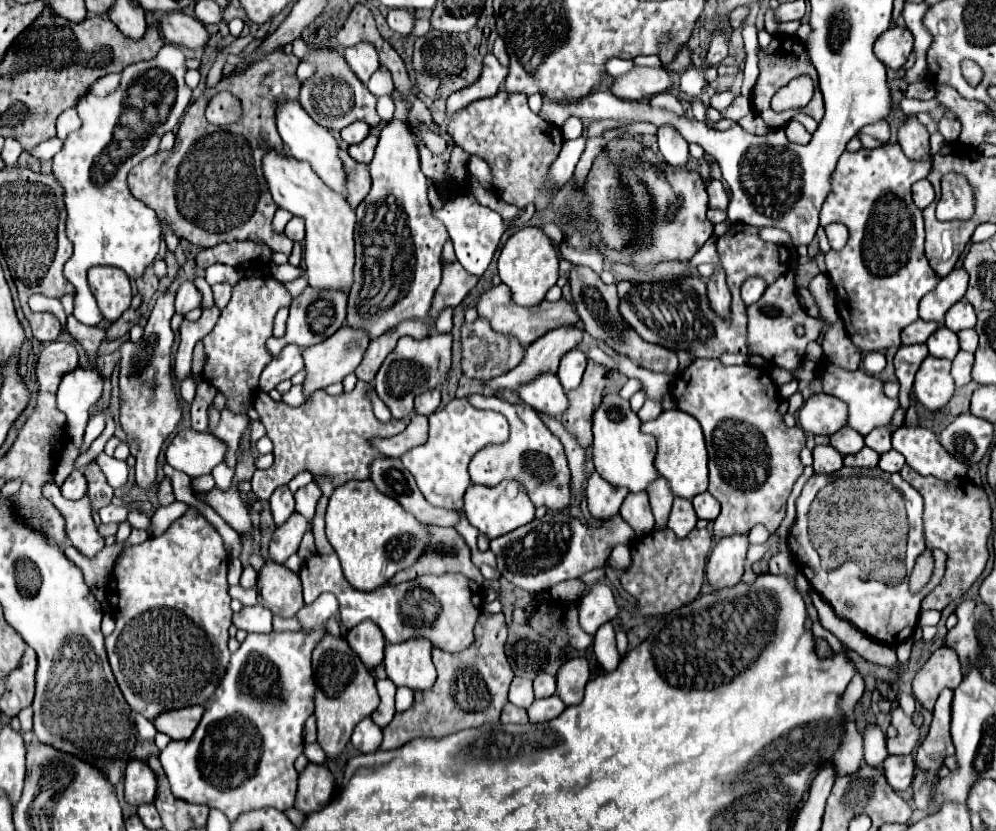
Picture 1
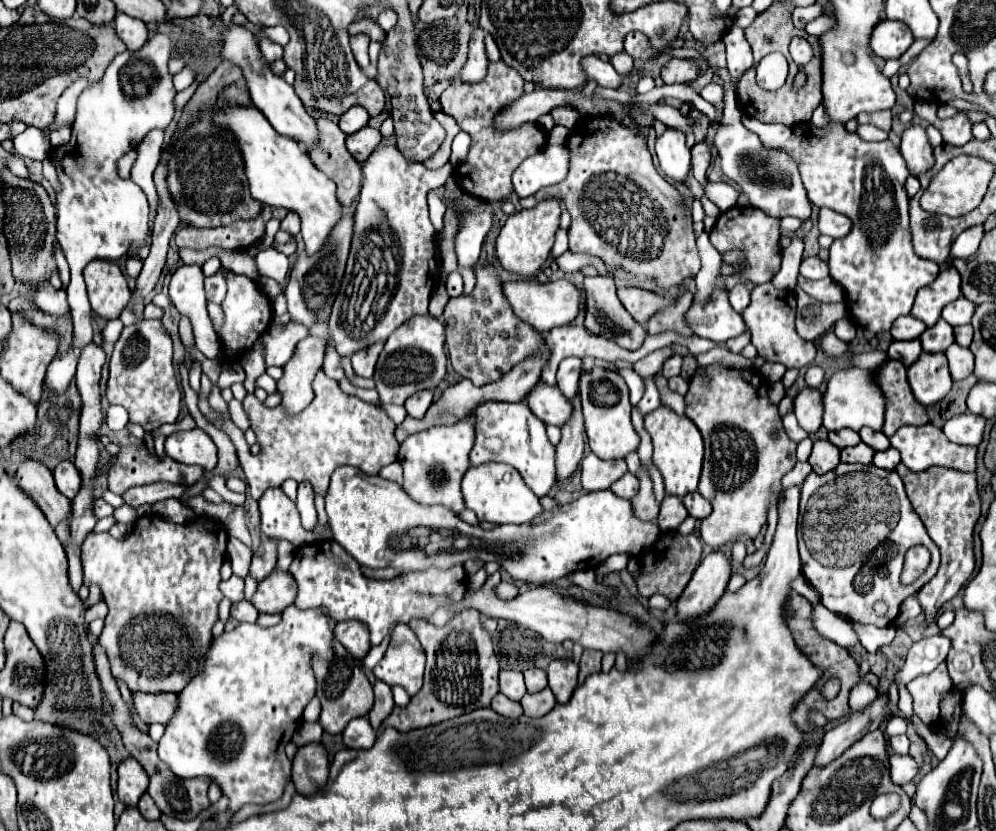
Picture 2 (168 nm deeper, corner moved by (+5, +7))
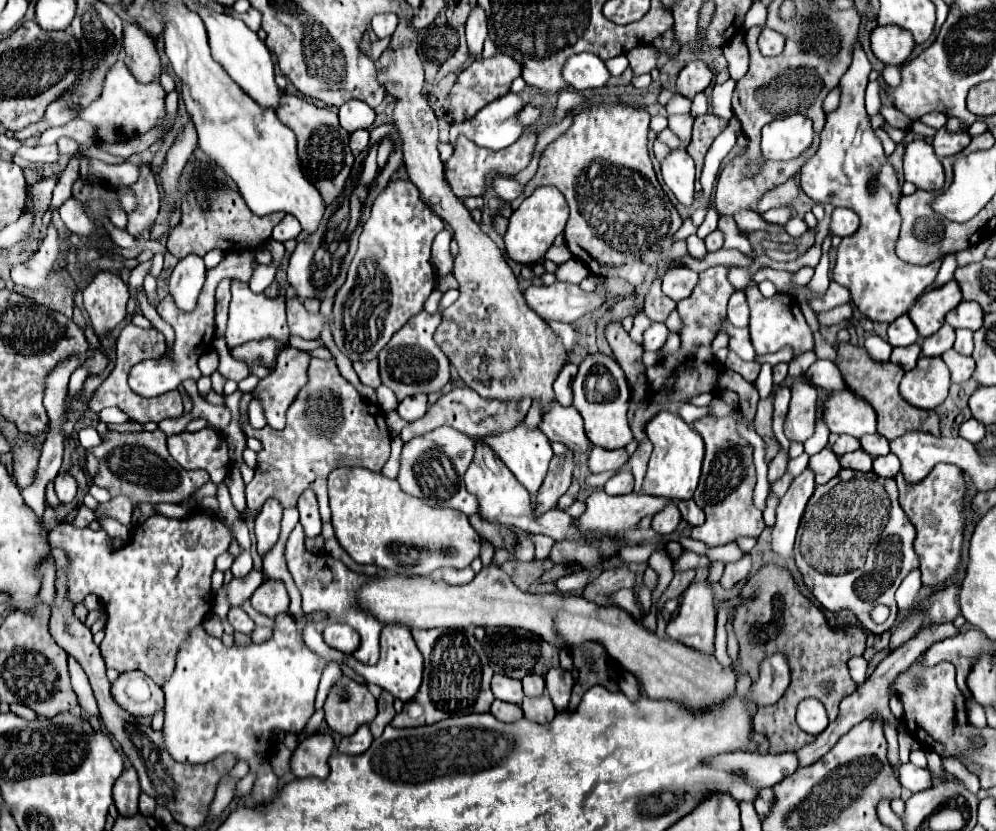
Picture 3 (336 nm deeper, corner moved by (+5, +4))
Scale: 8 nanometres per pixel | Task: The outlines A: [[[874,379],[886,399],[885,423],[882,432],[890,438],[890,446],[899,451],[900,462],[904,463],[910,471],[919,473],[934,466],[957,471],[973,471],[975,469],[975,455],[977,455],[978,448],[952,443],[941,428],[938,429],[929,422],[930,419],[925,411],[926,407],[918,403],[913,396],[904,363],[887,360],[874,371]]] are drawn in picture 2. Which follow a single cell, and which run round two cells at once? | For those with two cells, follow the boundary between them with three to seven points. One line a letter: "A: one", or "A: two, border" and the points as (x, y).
A: two, border (928, 422), (919, 425), (905, 424), (889, 437)

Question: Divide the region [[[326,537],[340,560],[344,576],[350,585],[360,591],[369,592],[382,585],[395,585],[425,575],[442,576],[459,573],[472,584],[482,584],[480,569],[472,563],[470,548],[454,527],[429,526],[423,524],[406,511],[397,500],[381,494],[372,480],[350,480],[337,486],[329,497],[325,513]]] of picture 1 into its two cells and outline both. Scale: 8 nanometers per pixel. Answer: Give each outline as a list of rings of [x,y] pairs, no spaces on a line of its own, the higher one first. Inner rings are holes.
[[[350,480],[337,486],[325,513],[326,537],[350,585],[369,592],[386,585],[396,573],[410,569],[430,547],[429,525],[406,511],[397,500],[381,494],[372,480]]]
[[[429,526],[431,532],[430,547],[418,558],[410,569],[396,573],[389,585],[400,584],[425,575],[442,576],[459,573],[472,584],[482,584],[480,569],[472,563],[470,548],[454,527]]]

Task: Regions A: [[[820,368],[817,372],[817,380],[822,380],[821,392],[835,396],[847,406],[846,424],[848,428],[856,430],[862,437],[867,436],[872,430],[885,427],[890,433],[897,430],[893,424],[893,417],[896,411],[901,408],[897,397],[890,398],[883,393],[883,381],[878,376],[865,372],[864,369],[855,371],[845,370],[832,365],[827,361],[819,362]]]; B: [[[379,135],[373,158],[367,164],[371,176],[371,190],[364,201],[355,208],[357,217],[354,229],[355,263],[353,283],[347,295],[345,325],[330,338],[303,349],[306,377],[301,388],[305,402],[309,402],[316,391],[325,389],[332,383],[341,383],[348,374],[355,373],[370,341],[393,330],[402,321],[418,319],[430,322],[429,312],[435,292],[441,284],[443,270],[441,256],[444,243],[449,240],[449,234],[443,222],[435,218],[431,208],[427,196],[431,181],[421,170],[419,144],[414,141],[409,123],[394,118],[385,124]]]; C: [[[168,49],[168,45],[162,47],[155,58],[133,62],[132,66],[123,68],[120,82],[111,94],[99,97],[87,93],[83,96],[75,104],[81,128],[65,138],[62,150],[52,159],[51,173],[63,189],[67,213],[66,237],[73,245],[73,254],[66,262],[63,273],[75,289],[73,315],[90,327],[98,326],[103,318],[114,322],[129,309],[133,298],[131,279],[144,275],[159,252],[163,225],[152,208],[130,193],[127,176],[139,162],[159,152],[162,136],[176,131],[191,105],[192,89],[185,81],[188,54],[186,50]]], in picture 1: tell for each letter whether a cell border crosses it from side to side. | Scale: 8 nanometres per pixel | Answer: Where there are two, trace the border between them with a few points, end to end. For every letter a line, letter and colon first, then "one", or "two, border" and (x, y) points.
A: one
B: two, border (344, 325), (362, 330), (371, 340)
C: two, border (131, 278), (121, 268), (105, 264), (93, 265), (87, 271), (87, 284), (103, 317)

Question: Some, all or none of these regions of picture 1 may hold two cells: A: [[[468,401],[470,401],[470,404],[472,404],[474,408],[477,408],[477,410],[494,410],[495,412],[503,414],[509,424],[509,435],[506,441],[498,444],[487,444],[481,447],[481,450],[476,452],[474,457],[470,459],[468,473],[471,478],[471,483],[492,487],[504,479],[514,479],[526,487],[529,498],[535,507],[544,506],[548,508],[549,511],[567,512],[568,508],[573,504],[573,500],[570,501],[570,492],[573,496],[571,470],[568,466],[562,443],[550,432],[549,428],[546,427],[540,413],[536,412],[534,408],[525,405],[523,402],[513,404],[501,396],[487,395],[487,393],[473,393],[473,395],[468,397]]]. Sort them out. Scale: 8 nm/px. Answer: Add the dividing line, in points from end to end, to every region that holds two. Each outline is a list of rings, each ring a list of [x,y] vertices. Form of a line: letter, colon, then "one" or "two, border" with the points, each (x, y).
A: one

